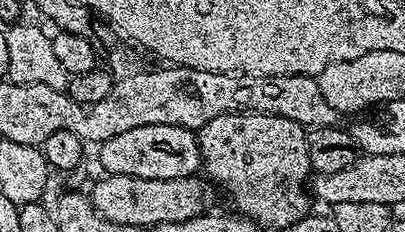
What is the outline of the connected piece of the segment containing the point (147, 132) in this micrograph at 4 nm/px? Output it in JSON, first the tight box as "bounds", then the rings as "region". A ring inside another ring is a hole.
{"bounds":[99,125,201,179],"region":[[[151,125],[150,127],[134,127],[134,131],[125,131],[122,135],[114,135],[114,139],[99,142],[100,165],[105,174],[134,175],[138,179],[178,179],[194,177],[201,172],[200,142],[197,134],[186,127],[166,127]]]}

